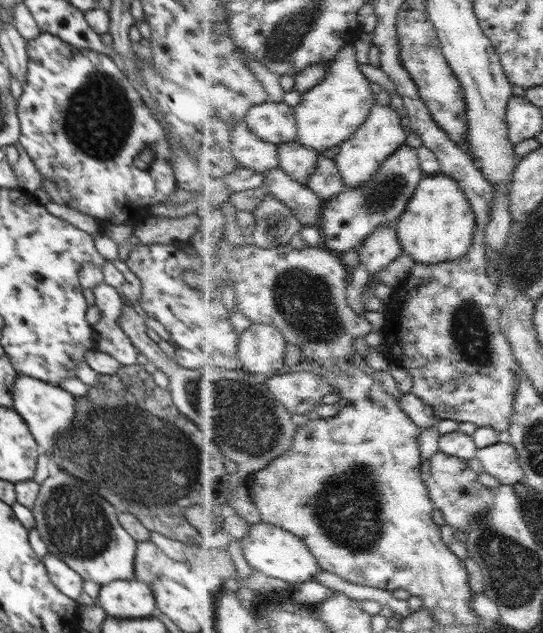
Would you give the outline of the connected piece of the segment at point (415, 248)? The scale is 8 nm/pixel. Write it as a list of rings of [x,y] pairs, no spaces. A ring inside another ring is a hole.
[[[440,173],[426,176],[423,179],[412,202],[409,203],[408,210],[405,211],[403,217],[397,223],[397,227],[400,232],[400,240],[403,242],[404,251],[413,255],[416,262],[431,265],[455,261],[469,254],[473,244],[476,242],[479,222],[477,222],[477,212],[459,181],[452,176]]]

